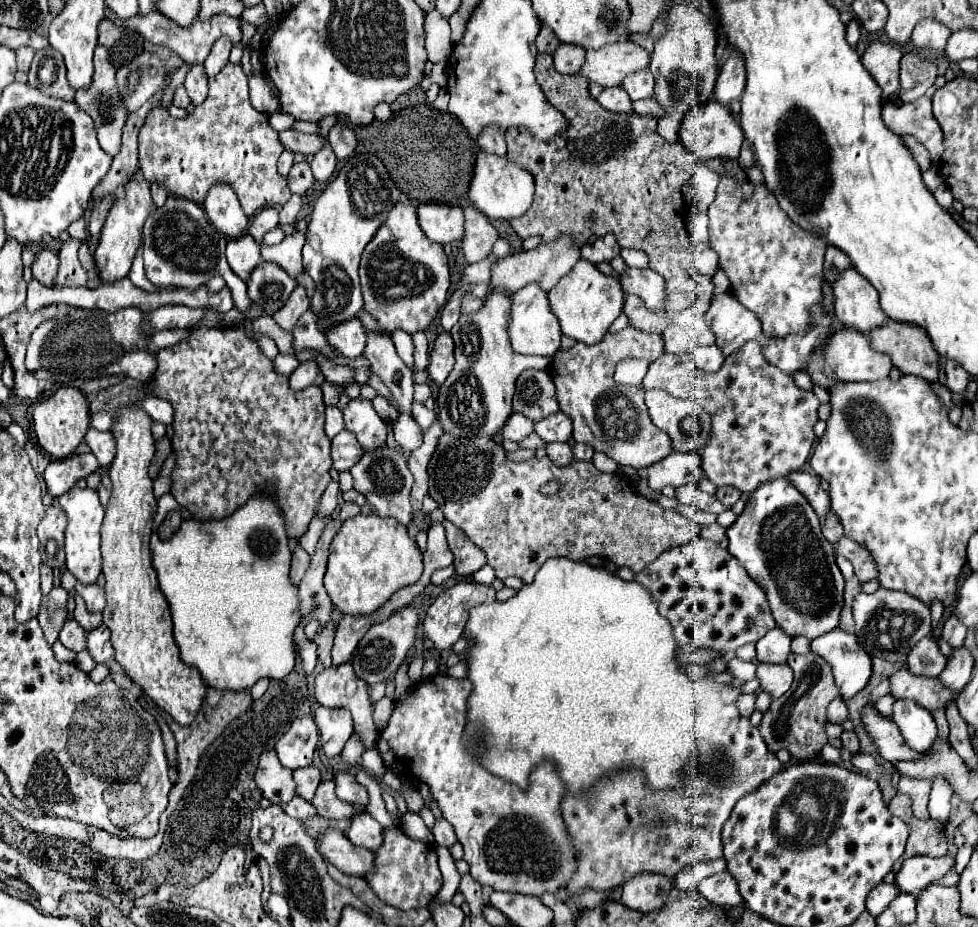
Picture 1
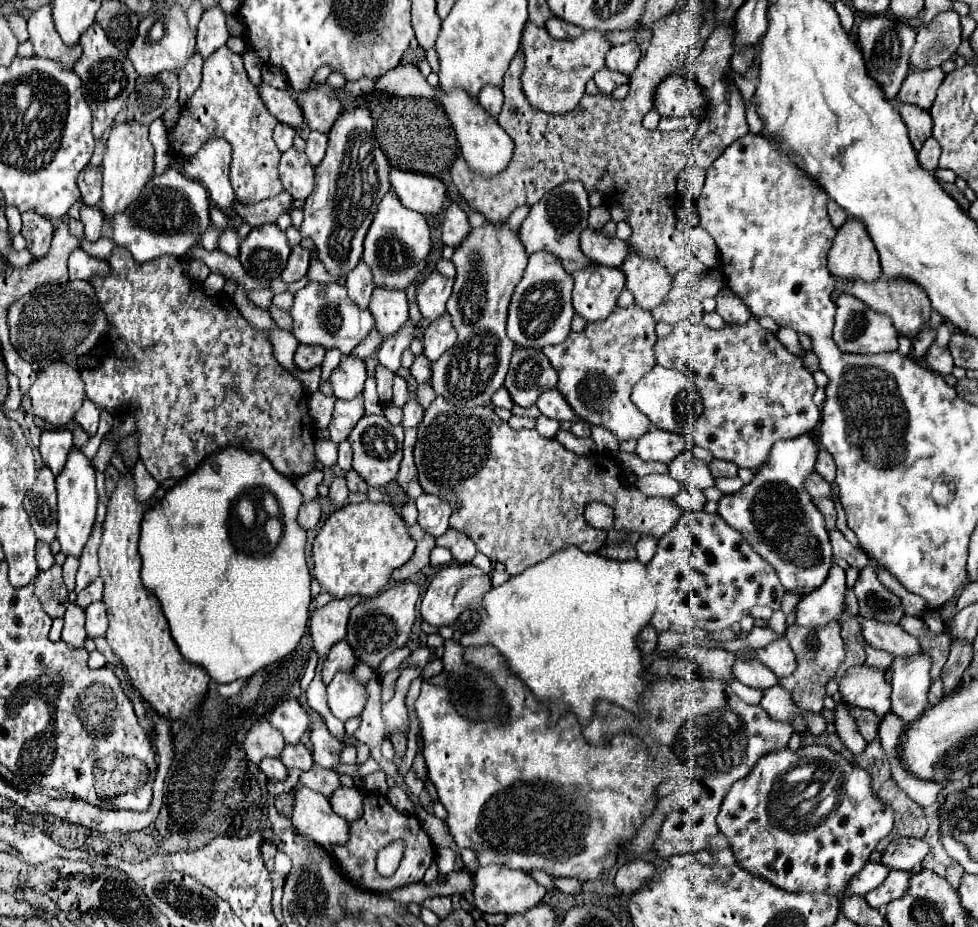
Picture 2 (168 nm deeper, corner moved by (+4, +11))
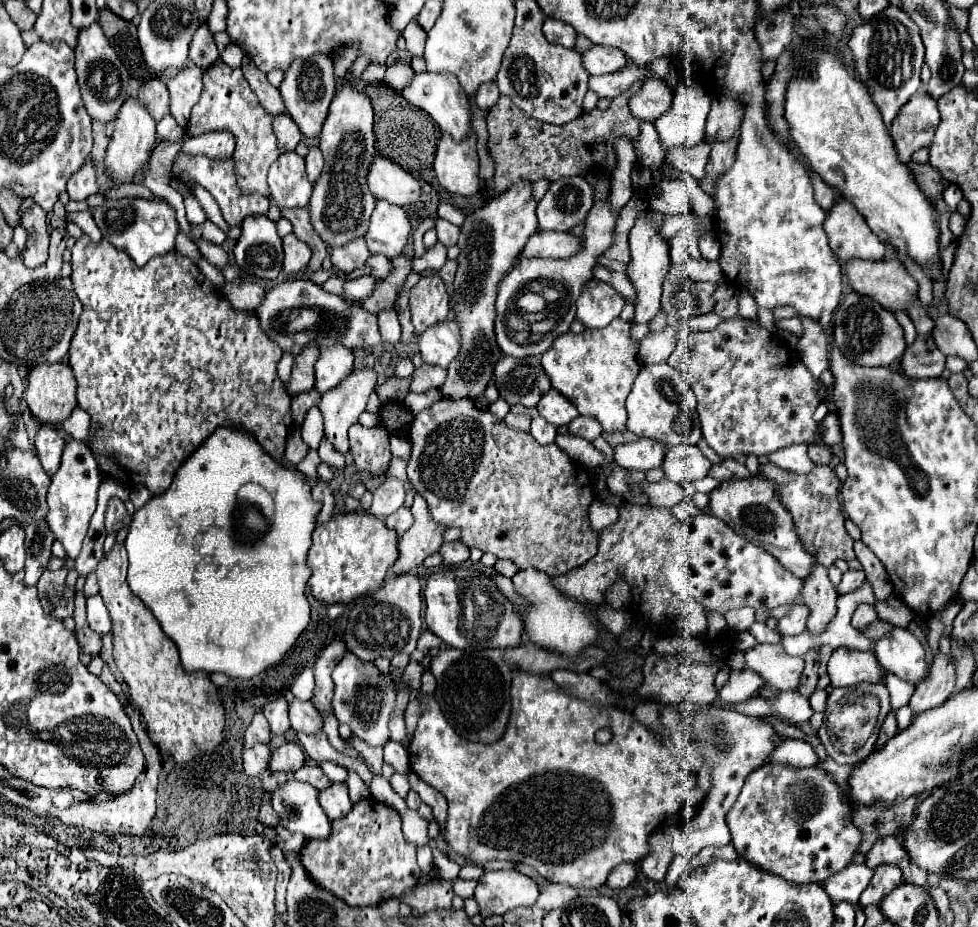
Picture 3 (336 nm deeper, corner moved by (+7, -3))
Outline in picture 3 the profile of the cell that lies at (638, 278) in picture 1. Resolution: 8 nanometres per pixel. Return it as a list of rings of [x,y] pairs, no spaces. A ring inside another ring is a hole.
[[[536,232],[528,244],[524,246],[522,258],[534,258],[534,256],[548,256],[548,258],[572,258],[580,252],[582,238],[574,234],[548,234],[548,232]]]

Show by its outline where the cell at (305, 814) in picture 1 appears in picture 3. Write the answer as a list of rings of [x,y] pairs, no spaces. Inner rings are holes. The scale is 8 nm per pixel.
[[[254,746],[250,750],[242,750],[244,770],[248,776],[264,776],[268,772],[270,762],[270,746]]]

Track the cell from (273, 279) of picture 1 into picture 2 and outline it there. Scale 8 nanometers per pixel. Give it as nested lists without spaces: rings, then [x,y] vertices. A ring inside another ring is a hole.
[[[277,224],[251,228],[249,236],[239,246],[239,260],[251,278],[277,278],[289,258],[285,232]]]

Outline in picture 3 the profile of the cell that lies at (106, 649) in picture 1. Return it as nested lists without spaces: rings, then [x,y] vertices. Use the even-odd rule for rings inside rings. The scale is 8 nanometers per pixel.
[[[100,594],[86,600],[86,620],[88,620],[88,626],[92,626],[92,630],[96,630],[96,634],[104,636],[110,632],[110,616],[108,616],[108,610],[106,610]]]

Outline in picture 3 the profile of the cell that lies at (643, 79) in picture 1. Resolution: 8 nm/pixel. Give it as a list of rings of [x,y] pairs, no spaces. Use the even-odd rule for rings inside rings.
[[[594,46],[592,50],[582,54],[582,60],[584,60],[584,68],[592,76],[614,74],[616,70],[624,68],[624,64],[628,64],[628,60],[624,58],[624,52],[612,46]]]

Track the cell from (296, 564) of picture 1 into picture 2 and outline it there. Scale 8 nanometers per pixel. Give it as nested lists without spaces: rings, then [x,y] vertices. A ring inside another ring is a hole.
[[[319,498],[303,502],[299,510],[299,524],[303,524],[305,530],[313,530],[321,520],[321,502]]]

